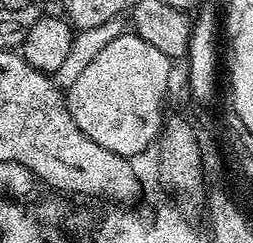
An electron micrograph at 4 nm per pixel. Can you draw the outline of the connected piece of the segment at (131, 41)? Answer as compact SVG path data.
M122 32L89 63L76 83L65 90L66 106L72 119L76 119L76 127L80 127L92 143L100 143L100 147L108 147L108 151L116 151L116 155L134 159L153 141L155 144L163 132L162 104L168 101L166 88L171 62L164 51L152 47L152 43L144 43L137 33Z

